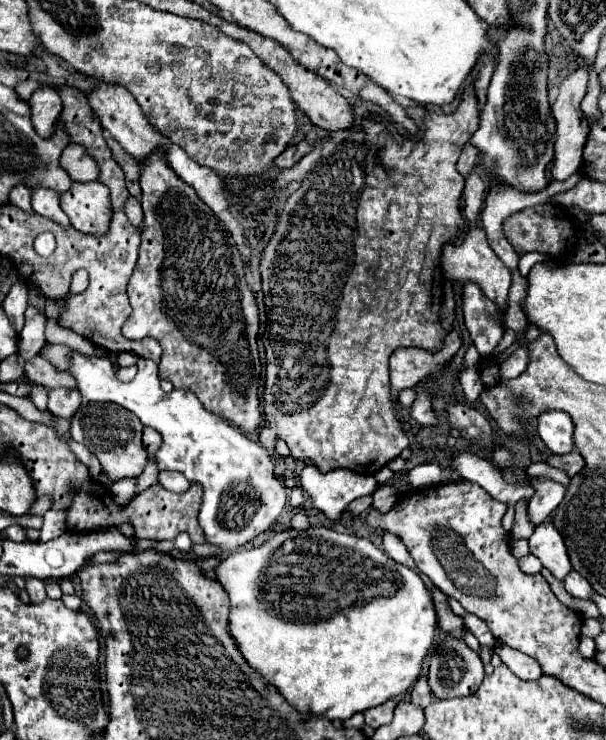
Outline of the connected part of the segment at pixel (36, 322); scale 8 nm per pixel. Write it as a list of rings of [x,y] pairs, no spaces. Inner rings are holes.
[[[27,308],[25,312],[25,328],[19,334],[19,356],[27,360],[37,354],[45,344],[45,318],[35,310]]]

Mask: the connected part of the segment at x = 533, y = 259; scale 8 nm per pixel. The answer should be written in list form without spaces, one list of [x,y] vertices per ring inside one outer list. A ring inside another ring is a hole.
[[[529,252],[520,257],[519,260],[519,271],[522,276],[527,276],[531,268],[539,262],[544,262],[549,260],[549,256],[546,254],[541,254],[538,252]]]

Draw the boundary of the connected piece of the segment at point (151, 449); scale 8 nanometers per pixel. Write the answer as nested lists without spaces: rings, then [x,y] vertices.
[[[145,428],[143,430],[143,446],[149,454],[155,454],[161,448],[161,434],[153,428]]]

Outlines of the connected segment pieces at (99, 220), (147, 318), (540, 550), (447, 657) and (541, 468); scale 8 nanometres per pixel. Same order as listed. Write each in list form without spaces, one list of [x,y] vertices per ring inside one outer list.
[[[75,182],[69,192],[61,194],[61,208],[71,218],[71,226],[83,234],[103,236],[109,230],[113,208],[109,188],[95,182]]]
[[[157,150],[151,156],[147,156],[141,162],[141,176],[139,176],[139,184],[141,184],[141,206],[143,206],[143,228],[141,228],[141,246],[139,246],[139,262],[137,268],[129,280],[127,292],[129,292],[129,300],[133,306],[133,314],[129,316],[129,320],[123,326],[123,336],[127,336],[129,340],[141,340],[145,336],[151,336],[155,340],[159,340],[161,348],[163,348],[163,356],[159,362],[159,376],[161,378],[169,378],[173,382],[175,388],[181,390],[191,390],[201,404],[205,406],[205,410],[225,418],[227,422],[231,422],[235,428],[239,428],[243,434],[255,434],[259,430],[259,372],[261,372],[261,360],[259,360],[259,346],[257,346],[257,332],[259,332],[259,308],[255,302],[253,292],[249,290],[247,282],[245,282],[245,272],[243,272],[243,260],[241,254],[231,238],[231,234],[227,232],[225,224],[211,212],[211,208],[205,206],[205,202],[195,194],[195,190],[191,190],[191,186],[183,184],[183,180],[175,174],[175,170],[171,170],[169,162],[167,162],[167,154],[165,150]]]
[[[549,520],[535,526],[533,536],[529,538],[529,548],[531,548],[531,554],[537,556],[541,564],[557,580],[563,580],[569,574],[571,562],[569,562],[569,556],[565,554],[565,542],[561,534],[555,530],[555,526],[551,526]]]
[[[447,636],[443,640],[441,648],[437,652],[433,652],[433,656],[431,656],[431,666],[429,666],[427,682],[431,686],[433,696],[439,698],[439,700],[469,696],[469,694],[473,694],[481,686],[483,678],[485,678],[485,670],[483,670],[481,658],[463,640],[455,640],[455,638]]]
[[[537,462],[537,464],[531,464],[531,466],[527,468],[527,474],[529,474],[529,476],[551,478],[551,480],[557,480],[557,482],[561,482],[563,486],[569,486],[569,480],[571,480],[567,474],[563,474],[563,470],[551,468],[551,466],[549,466],[549,464],[545,464],[545,462]]]

